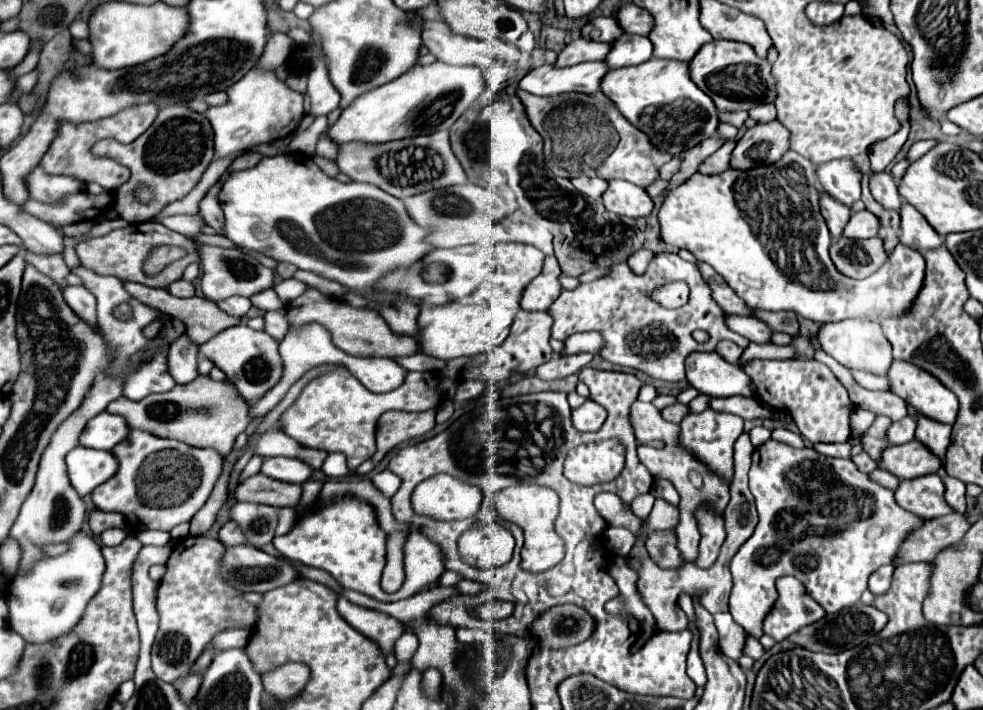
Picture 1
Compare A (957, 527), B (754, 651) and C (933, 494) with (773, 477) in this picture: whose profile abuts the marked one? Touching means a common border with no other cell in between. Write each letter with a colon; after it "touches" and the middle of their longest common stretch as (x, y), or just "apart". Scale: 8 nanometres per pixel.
A: touches (904, 540)
B: touches (751, 635)
C: touches (905, 509)

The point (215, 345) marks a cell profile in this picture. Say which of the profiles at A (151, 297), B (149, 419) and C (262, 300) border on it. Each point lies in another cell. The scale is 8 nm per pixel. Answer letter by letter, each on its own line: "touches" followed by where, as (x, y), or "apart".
A: touches (218, 332)
B: touches (238, 392)
C: apart

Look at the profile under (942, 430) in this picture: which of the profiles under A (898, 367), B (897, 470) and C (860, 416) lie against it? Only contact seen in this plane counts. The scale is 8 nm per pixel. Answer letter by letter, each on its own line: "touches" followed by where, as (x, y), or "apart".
A: touches (934, 420)
B: touches (929, 449)
C: apart

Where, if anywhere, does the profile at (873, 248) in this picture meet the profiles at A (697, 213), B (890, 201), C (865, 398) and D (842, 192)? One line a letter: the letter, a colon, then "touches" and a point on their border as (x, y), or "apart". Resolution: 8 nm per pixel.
A: touches (847, 275)
B: apart
C: apart
D: apart

